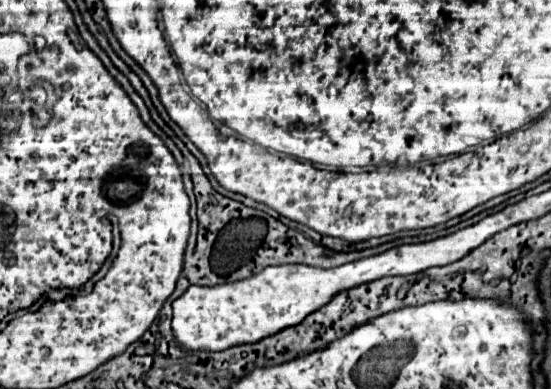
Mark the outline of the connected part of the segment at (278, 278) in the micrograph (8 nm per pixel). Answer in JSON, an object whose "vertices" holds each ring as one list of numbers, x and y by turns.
{"vertices":[[486,220,474,226,458,230,454,234,436,238,422,244,404,244,384,254,348,262,336,268,312,268,304,264,282,264,270,266,250,278,218,284,212,288,190,286,178,300,174,300,172,330,178,348,190,352,222,352,240,344,254,344,270,334,278,334,284,328,296,326,308,314,326,306,338,292,350,290,360,284,380,280,384,276,410,276,424,272,432,266,446,266,486,242]]}

